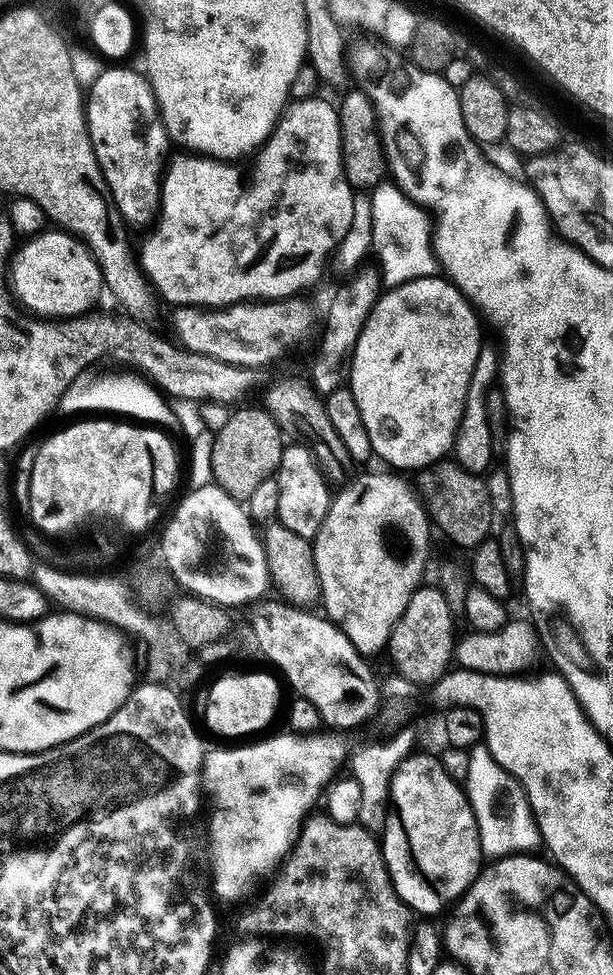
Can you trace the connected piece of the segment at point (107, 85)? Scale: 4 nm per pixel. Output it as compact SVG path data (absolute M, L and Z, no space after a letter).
M122 64L105 67L98 78L91 81L86 92L84 117L88 119L90 142L102 170L104 187L115 211L120 212L132 224L147 225L157 215L160 205L160 181L166 166L164 151L170 147L168 132L164 129L164 119L160 117L160 107L152 84L143 71L122 67Z

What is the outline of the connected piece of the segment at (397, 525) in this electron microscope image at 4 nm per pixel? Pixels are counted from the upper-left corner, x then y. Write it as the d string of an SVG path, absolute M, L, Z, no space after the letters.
M392 470L364 472L332 497L326 518L312 540L314 562L318 570L323 615L337 624L365 658L384 652L392 637L392 627L402 618L406 602L425 583L424 567L432 556L434 525L425 501L415 487Z

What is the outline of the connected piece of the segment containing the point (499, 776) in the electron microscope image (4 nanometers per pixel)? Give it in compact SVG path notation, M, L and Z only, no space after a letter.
M487 743L475 744L470 749L470 774L466 791L480 831L480 851L485 857L528 854L541 847L540 831L522 786L506 769L498 766L498 762L494 762Z

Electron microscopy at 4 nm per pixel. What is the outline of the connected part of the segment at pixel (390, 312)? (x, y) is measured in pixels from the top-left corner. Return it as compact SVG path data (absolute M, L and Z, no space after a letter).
M440 274L420 277L417 280L408 281L396 287L389 287L376 301L376 305L372 307L372 312L364 323L364 329L358 338L356 349L352 355L352 370L348 374L347 383L354 394L354 402L358 402L358 411L362 414L362 424L366 426L366 431L370 434L372 451L377 457L381 456L388 463L385 465L389 469L416 468L415 470L423 470L431 468L432 465L441 463L447 457L444 456L447 452L449 455L453 451L458 426L462 422L462 414L466 406L466 394L470 386L470 378L474 374L474 362L478 362L478 354L482 343L479 319L481 320L481 317L468 297L451 280Z

